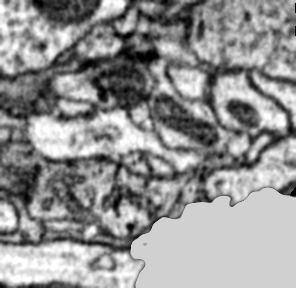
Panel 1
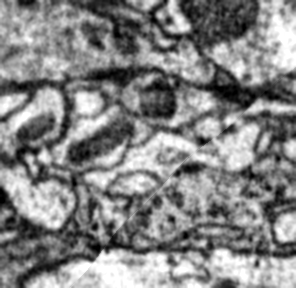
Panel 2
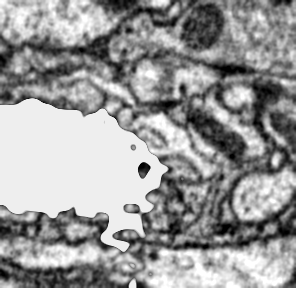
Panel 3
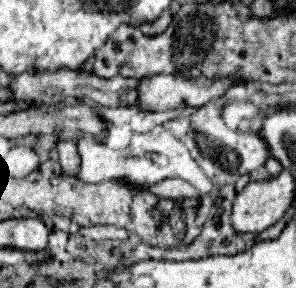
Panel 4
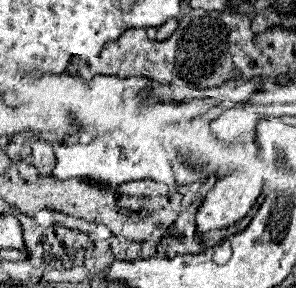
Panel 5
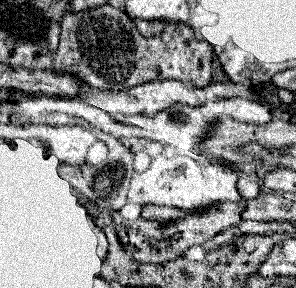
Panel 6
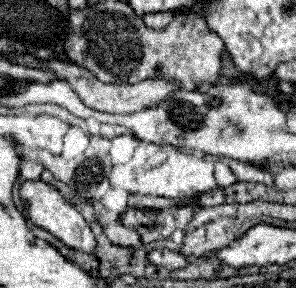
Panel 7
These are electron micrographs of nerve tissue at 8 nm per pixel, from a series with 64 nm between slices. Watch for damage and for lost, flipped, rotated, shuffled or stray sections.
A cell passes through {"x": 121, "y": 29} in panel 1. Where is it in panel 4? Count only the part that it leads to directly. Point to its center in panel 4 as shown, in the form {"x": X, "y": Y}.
{"x": 150, "y": 30}

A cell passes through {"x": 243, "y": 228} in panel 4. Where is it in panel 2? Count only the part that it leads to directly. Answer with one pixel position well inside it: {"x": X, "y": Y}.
{"x": 48, "y": 202}

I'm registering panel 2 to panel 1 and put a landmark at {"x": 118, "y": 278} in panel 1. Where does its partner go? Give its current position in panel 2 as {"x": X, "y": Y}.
{"x": 169, "y": 281}

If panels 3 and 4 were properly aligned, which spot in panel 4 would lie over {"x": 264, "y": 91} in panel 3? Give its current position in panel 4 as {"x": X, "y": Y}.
{"x": 258, "y": 98}

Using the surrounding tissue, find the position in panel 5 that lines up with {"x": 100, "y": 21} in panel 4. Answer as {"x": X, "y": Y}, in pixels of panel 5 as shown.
{"x": 108, "y": 29}

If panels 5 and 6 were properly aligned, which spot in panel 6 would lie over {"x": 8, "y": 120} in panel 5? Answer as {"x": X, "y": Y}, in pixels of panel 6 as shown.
{"x": 262, "y": 133}

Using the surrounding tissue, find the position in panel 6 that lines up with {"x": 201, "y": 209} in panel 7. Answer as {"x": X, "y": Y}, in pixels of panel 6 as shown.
{"x": 220, "y": 224}

